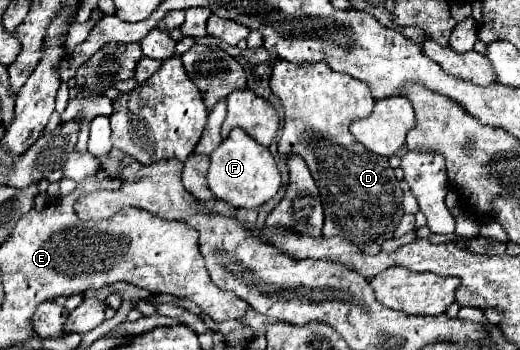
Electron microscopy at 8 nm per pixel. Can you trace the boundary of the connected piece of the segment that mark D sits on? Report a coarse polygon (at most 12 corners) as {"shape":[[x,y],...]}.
{"shape":[[273,60],[279,154],[301,156],[323,236],[393,238],[403,190],[349,132],[375,98],[323,62]]}

